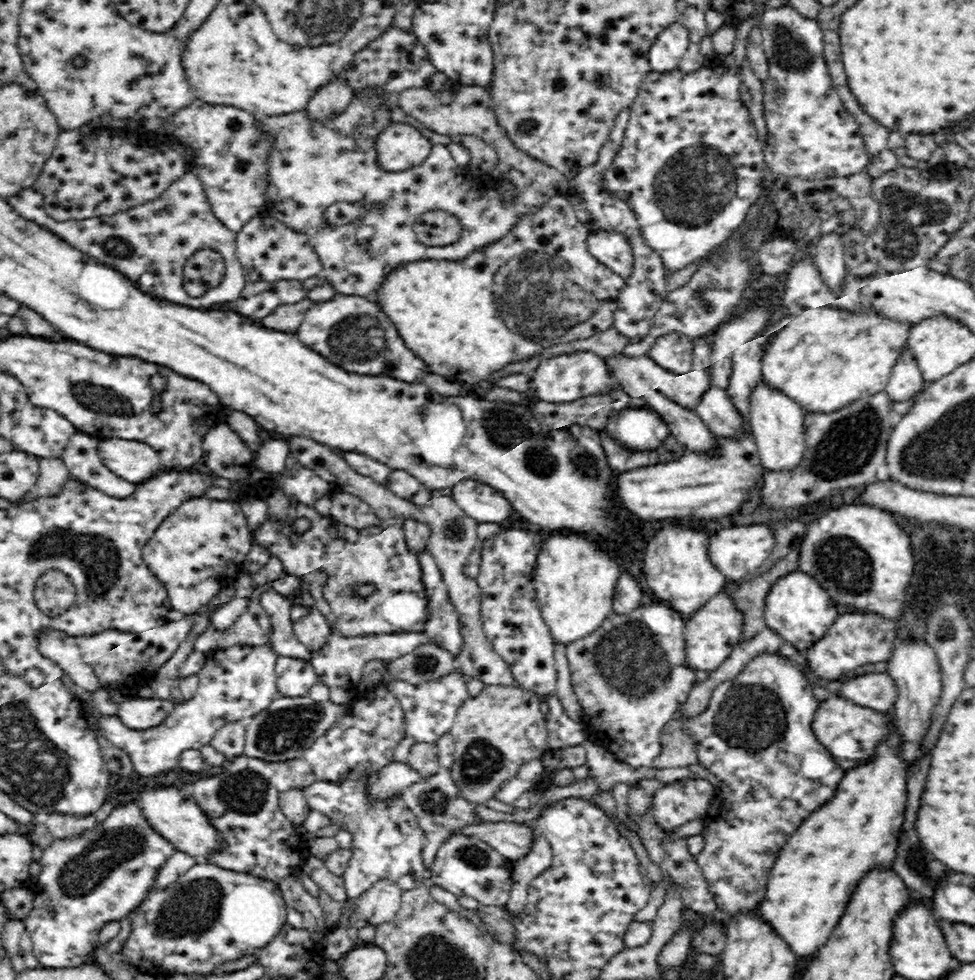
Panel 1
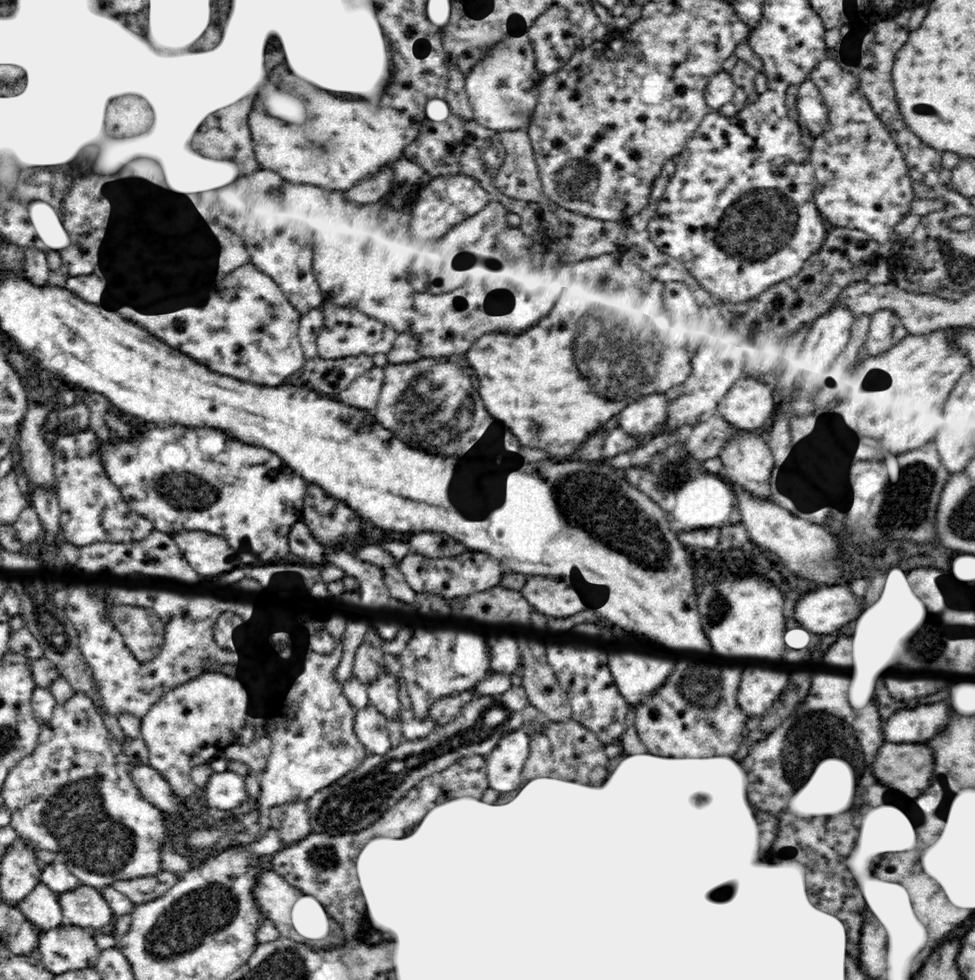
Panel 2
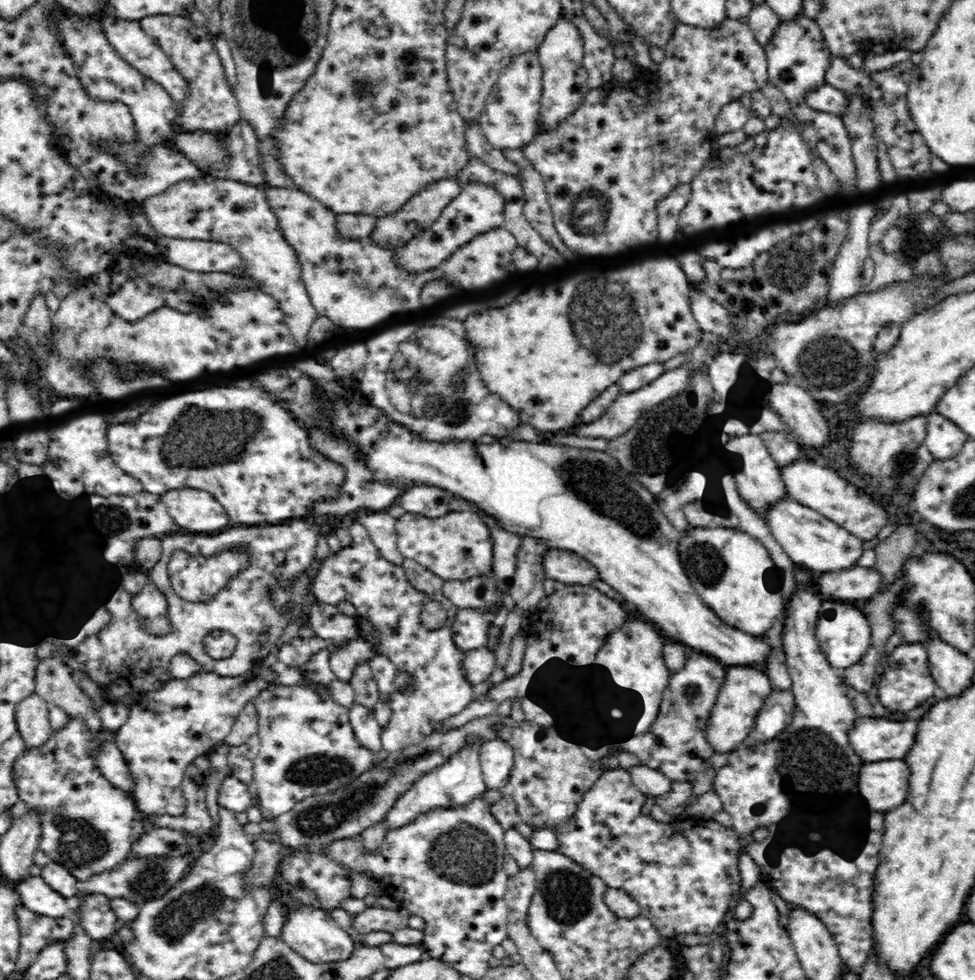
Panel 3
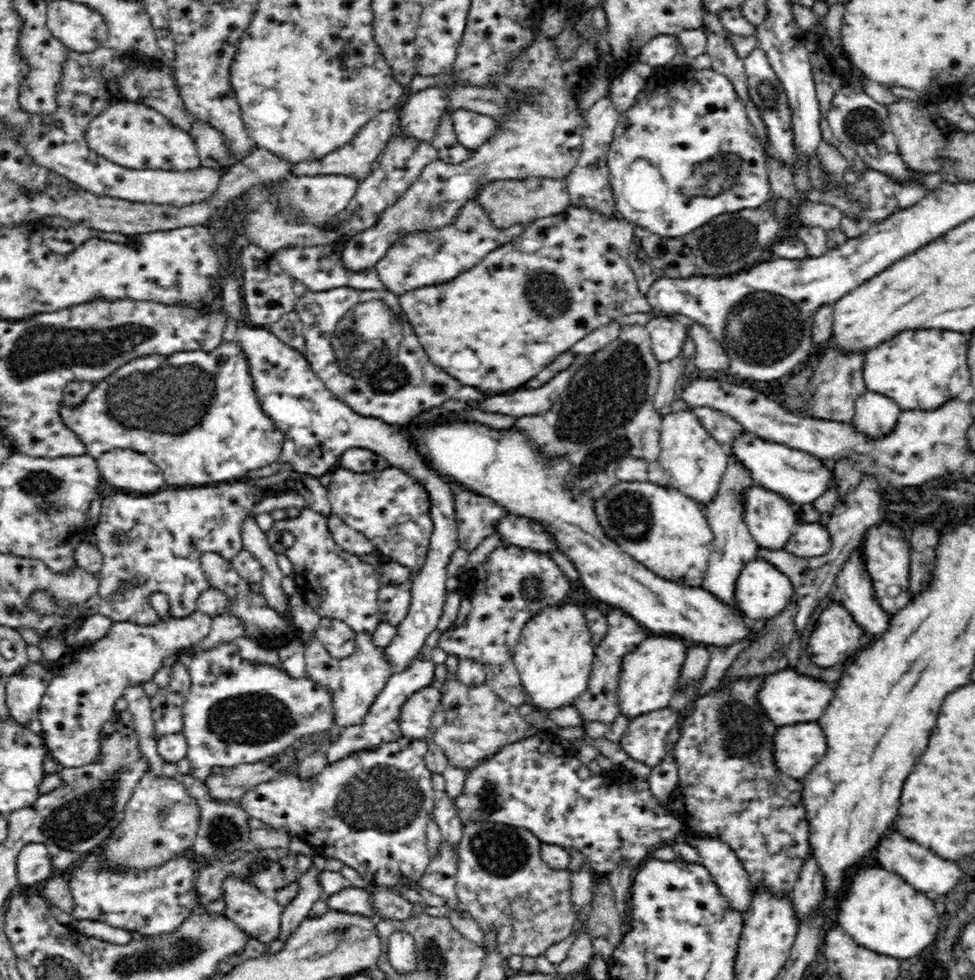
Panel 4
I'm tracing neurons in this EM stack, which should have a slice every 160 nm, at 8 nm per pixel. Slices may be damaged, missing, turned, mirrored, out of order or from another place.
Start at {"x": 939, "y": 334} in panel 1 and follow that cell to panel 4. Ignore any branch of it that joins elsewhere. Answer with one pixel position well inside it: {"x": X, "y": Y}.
{"x": 919, "y": 370}

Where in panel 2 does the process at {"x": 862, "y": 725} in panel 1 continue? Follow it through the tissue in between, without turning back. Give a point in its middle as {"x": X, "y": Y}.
{"x": 910, "y": 768}

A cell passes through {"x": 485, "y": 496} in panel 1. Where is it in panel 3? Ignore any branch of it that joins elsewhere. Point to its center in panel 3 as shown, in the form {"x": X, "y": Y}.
{"x": 567, "y": 567}

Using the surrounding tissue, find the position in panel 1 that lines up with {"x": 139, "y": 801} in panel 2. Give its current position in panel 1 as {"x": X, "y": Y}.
{"x": 66, "y": 730}

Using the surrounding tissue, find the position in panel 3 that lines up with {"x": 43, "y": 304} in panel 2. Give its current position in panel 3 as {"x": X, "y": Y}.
{"x": 42, "y": 308}

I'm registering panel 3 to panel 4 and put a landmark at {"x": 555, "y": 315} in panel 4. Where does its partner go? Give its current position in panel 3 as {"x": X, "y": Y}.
{"x": 617, "y": 344}

